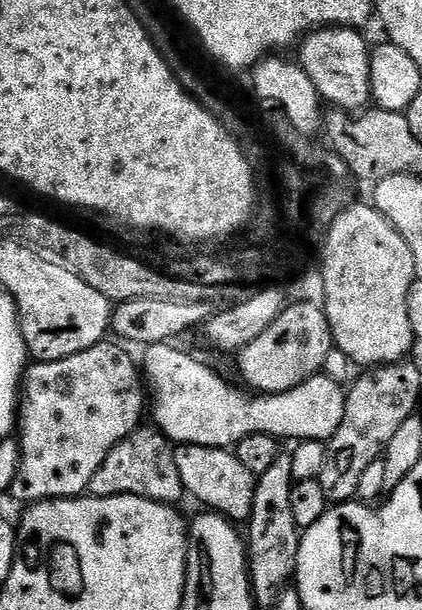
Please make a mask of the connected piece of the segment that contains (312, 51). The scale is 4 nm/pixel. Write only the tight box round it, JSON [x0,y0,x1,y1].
[297,26,374,112]

